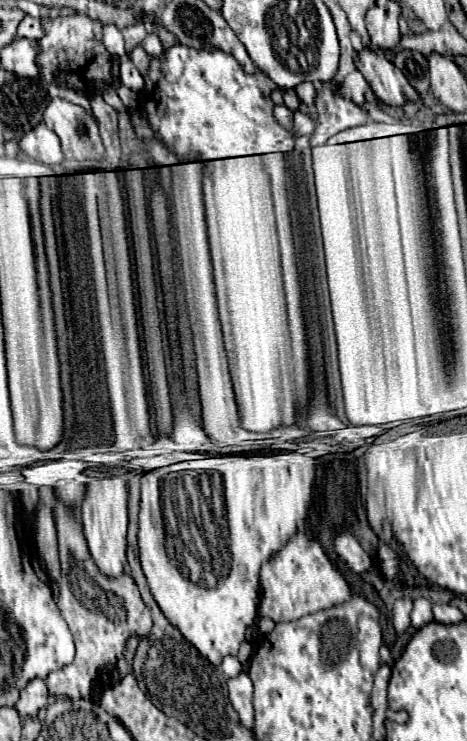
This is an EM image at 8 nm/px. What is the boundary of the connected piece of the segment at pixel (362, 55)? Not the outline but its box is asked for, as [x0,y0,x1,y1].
[356,47,418,105]

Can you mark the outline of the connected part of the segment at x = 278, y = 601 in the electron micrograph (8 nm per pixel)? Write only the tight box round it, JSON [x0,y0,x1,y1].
[260,533,350,623]

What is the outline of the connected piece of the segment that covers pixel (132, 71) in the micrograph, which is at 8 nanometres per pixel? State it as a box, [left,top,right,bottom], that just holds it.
[120,55,144,93]

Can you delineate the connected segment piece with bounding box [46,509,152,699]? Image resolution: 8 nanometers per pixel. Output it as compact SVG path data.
M68 509L68 513L54 513L54 519L58 529L60 563L62 563L60 595L56 603L74 635L76 657L70 665L58 669L56 673L50 673L46 683L50 695L58 695L58 697L64 695L70 699L78 699L90 695L94 681L108 663L116 665L130 637L134 635L138 635L140 639L150 637L152 617L150 617L150 609L144 605L140 597L140 591L132 575L122 573L120 577L108 577L100 573L88 551L86 537L82 533L82 523L76 519L72 509Z

